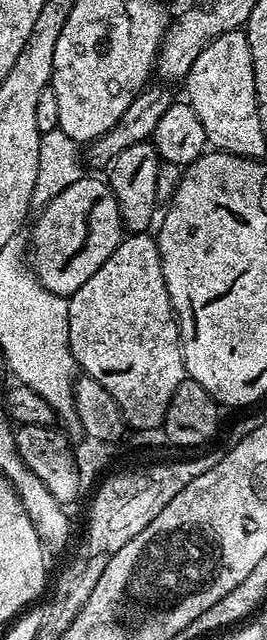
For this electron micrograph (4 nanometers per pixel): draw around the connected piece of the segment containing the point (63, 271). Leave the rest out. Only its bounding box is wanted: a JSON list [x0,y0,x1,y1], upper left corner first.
[27,175,123,298]

